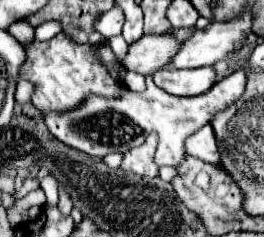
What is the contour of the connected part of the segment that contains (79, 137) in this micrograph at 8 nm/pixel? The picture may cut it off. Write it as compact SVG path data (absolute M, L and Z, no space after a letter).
M236 70L228 78L220 80L212 90L200 96L192 98L178 98L162 88L158 88L150 78L148 78L148 88L146 92L128 92L122 98L102 98L102 96L90 96L86 102L70 112L64 114L46 114L46 126L48 130L64 144L82 150L94 158L102 158L112 152L124 154L128 148L136 148L144 142L144 136L150 134L152 130L158 132L160 136L160 146L157 146L155 162L161 166L178 166L186 158L184 142L190 134L200 130L202 126L210 124L214 114L226 110L230 104L234 104L246 88L248 82L248 72L246 70Z

